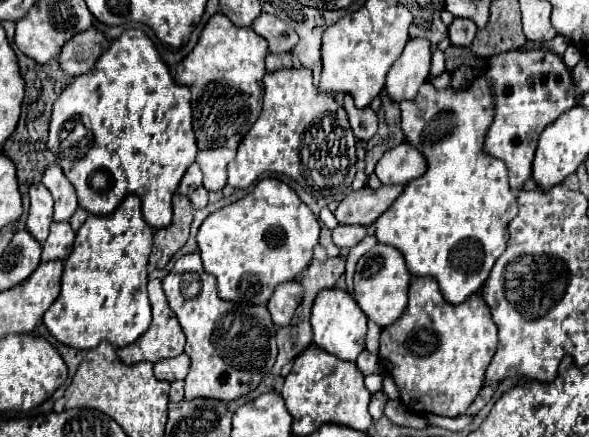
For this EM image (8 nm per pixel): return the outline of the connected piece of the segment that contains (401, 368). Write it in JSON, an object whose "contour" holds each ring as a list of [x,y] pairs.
{"contour":[[[431,276],[413,278],[409,286],[409,306],[401,314],[401,320],[393,322],[389,328],[381,330],[379,338],[379,360],[383,368],[393,376],[401,402],[419,414],[439,414],[457,418],[467,412],[479,390],[483,388],[485,370],[493,352],[497,350],[497,328],[489,316],[489,306],[481,300],[479,294],[473,294],[459,306],[451,306],[439,292],[437,280]]]}

